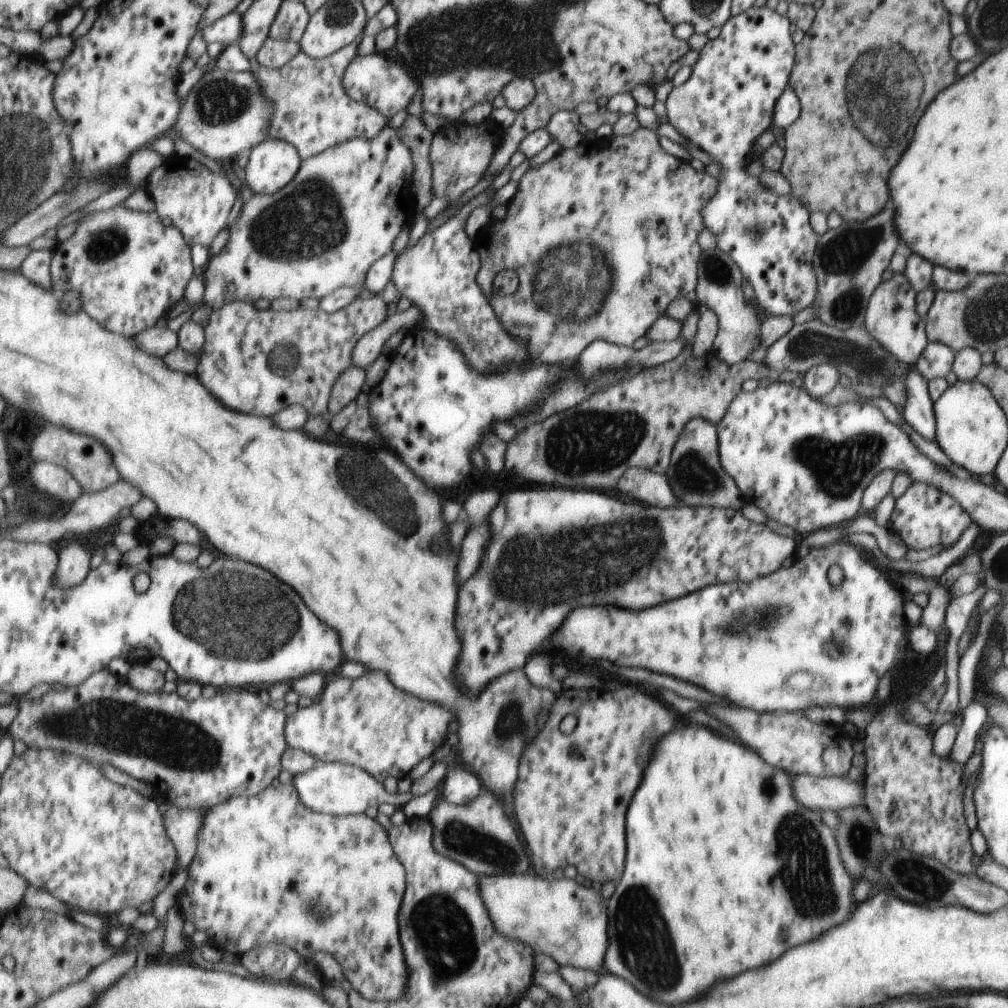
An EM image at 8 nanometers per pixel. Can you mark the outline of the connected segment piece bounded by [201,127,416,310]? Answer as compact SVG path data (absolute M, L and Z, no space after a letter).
M390 127L385 128L375 138L356 138L306 160L303 163L303 169L300 170L299 176L289 186L280 190L279 193L272 195L255 194L252 198L249 198L248 202L240 205L230 226L230 240L226 245L225 251L222 250L215 257L211 256L211 260L201 271L207 282L205 304L218 310L224 309L224 306L232 302L250 301L256 303L261 298L268 299L271 302L287 297L298 301L306 300L306 298L322 300L339 289L364 286L371 267L380 258L394 251L394 242L398 237L398 232L402 230L402 226L408 220L412 223L412 218L416 214L416 196L412 192L412 172L414 172L414 162L410 148L400 140L396 131Z

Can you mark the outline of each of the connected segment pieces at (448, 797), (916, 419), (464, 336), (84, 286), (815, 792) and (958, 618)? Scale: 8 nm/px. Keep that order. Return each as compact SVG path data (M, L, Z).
M456 768L444 778L444 784L439 787L442 798L448 803L467 804L468 800L480 794L480 780L466 768Z
M910 365L909 374L904 382L907 402L902 414L906 423L926 441L936 443L937 423L928 380L915 370L914 365Z
M478 194L462 208L458 215L449 218L442 226L426 232L412 248L397 254L393 263L391 282L400 297L412 302L412 307L421 311L423 321L415 328L433 331L438 337L447 339L460 350L467 367L480 374L492 374L494 368L504 368L508 364L530 366L527 344L512 337L503 326L498 311L492 306L488 295L484 295L478 284L482 262L477 250L477 241L470 240L464 224L468 214L475 208L486 206L493 194Z
M118 205L100 212L110 214L107 218L107 234L96 236L96 230L102 230L102 226L96 226L96 218L84 217L80 230L76 230L74 235L59 244L54 251L54 292L64 295L69 291L79 291L85 297L85 304L88 304L84 308L88 315L107 330L134 338L155 328L160 318L167 318L168 314L185 300L186 288L190 287L200 271L194 268L192 246L183 232L174 225L166 226L156 210L150 213L136 212Z
M797 775L792 786L796 802L819 813L842 808L865 806L862 782L846 778L814 778L810 775Z
M982 582L972 593L951 600L946 610L944 623L950 632L950 638L946 645L942 646L945 652L958 654L958 642L968 626L970 616L981 600L989 599L987 593L986 584Z

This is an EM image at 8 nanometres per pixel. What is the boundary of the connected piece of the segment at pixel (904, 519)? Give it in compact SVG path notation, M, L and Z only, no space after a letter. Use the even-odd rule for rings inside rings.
M914 482L903 497L896 499L888 526L912 551L928 549L939 544L943 544L946 550L960 542L962 534L972 526L972 522L974 520L970 512L963 508L958 500L952 499L950 495L935 487Z

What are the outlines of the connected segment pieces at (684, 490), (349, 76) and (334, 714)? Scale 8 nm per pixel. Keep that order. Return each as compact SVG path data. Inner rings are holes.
M696 417L684 428L671 454L671 467L666 476L679 499L680 505L688 507L730 507L741 509L740 490L718 460L719 432L716 424Z
M378 52L367 56L359 56L351 65L345 77L345 86L357 102L366 103L367 106L375 107L380 114L388 120L396 113L406 110L407 106L419 92L418 84L408 77L406 70L390 60L386 55Z
M368 672L358 680L336 678L328 684L323 697L315 700L308 708L298 710L287 720L289 746L304 750L306 753L328 763L347 763L360 766L378 782L383 783L388 777L402 779L424 758L428 758L442 742L448 730L448 724L454 720L454 714L436 708L436 704L422 702L412 694L402 694L394 688L388 678L380 672Z

